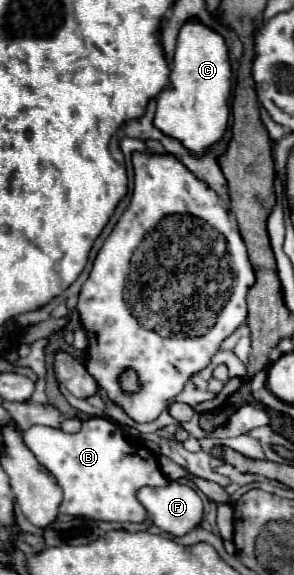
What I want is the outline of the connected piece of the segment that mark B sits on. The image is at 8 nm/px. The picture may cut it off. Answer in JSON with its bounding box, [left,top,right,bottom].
[23,417,169,523]

